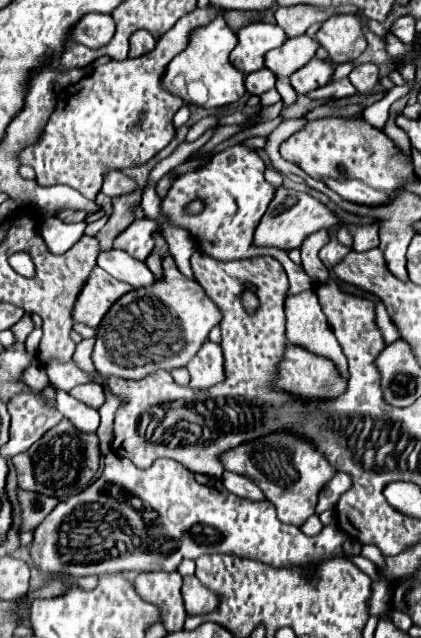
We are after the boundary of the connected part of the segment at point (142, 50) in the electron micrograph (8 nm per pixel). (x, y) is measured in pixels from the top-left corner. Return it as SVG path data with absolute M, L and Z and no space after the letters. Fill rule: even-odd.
M138 30L130 38L128 58L138 58L142 54L148 54L150 50L154 50L154 46L156 46L156 38L148 30Z

